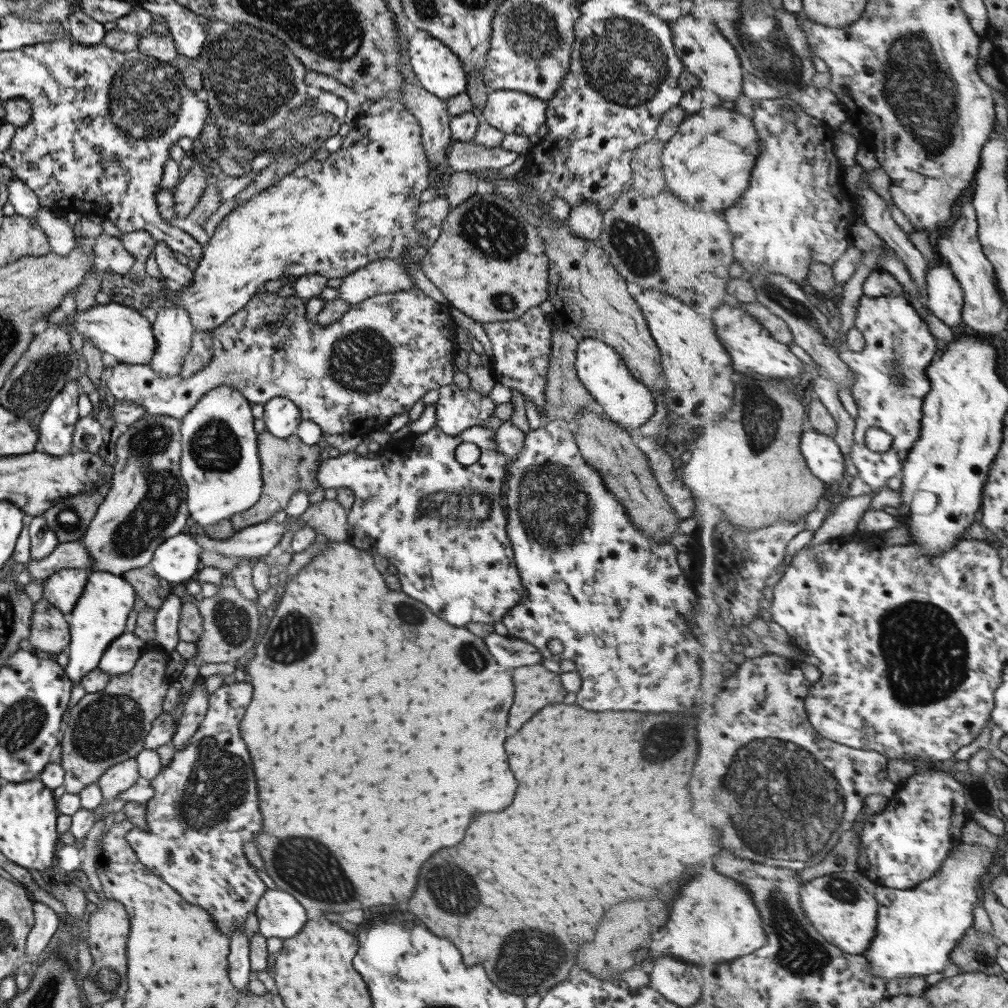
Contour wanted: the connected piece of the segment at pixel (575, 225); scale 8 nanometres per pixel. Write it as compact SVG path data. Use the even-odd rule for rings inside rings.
M584 202L570 212L568 228L574 236L599 244L603 228L603 212L596 210L598 206L592 202Z

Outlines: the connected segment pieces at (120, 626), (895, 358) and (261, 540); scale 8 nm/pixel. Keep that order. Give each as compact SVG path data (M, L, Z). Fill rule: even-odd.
M88 572L88 582L72 612L64 613L69 624L70 650L68 664L64 667L73 685L80 684L87 672L99 666L100 659L110 643L126 630L128 614L134 610L136 591L123 577L111 572Z
M865 294L857 325L865 334L866 349L863 352L846 349L841 355L857 374L853 393L860 411L851 452L859 475L845 496L869 494L873 497L888 487L890 478L902 475L912 449L922 438L926 400L933 387L930 368L940 353L930 323L920 316L904 295L872 297ZM874 427L883 428L895 438L892 450L879 453L868 446L866 436Z
M282 516L270 521L247 526L237 531L230 538L224 540L217 535L208 535L206 531L198 529L188 530L191 537L201 546L208 550L215 550L228 557L259 558L266 556L276 546L286 529L290 526L282 523Z

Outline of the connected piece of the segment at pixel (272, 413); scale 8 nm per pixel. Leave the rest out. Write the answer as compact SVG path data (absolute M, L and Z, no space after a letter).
M274 397L263 405L263 420L266 431L278 438L294 435L301 423L301 412L289 398Z

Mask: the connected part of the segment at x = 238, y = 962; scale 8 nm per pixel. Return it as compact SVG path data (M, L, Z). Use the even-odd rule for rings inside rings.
M234 929L229 934L230 952L228 956L229 977L232 984L243 993L250 982L251 960L249 959L249 938L242 929Z

